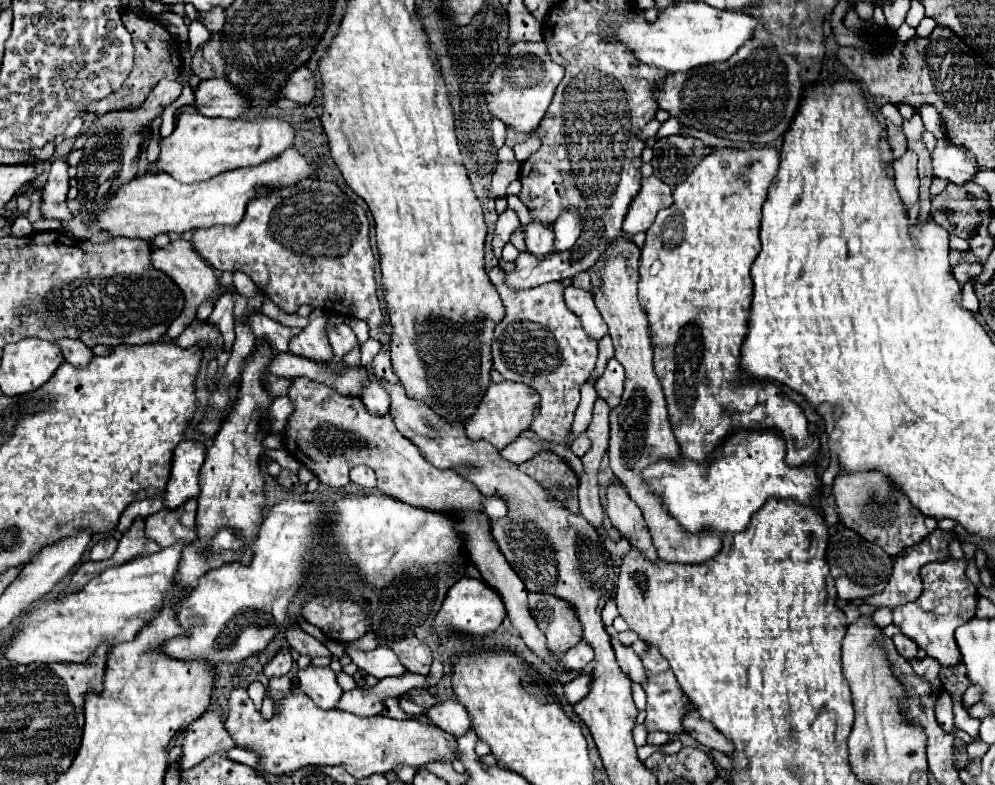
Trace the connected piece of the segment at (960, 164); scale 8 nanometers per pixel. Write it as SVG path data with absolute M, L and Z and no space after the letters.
M949 139L937 141L931 153L931 167L933 177L941 177L951 183L967 183L977 171L975 157L965 147L959 147Z

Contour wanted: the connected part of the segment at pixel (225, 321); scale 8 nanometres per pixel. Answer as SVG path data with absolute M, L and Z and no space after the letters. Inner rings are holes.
M223 295L215 307L213 307L213 313L209 315L207 319L213 327L217 327L223 335L223 351L229 351L231 345L233 345L233 339L235 339L235 331L233 331L233 299L231 295Z

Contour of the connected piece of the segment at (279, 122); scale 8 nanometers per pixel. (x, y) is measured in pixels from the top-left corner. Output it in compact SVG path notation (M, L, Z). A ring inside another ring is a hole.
M181 113L173 133L161 139L161 155L153 163L153 169L155 173L169 173L181 183L195 183L223 171L265 163L289 149L293 141L295 125L281 117L223 119L205 117L201 113Z

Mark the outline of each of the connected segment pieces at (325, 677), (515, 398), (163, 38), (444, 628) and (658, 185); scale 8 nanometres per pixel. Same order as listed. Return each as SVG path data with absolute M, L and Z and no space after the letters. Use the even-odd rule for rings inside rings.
M313 667L301 669L297 673L301 691L305 691L311 701L321 709L333 709L339 703L339 697L343 695L343 689L339 687L335 673L329 667Z
M501 381L501 383L491 383L485 397L481 399L475 415L465 421L465 433L469 439L485 439L497 449L507 447L521 431L525 431L533 419L533 409L539 403L539 395L535 389L523 385L523 383L513 383L513 381Z
M125 9L123 15L123 25L127 27L127 31L133 37L133 45L135 45L135 67L131 71L131 75L127 77L127 81L123 83L123 87L119 91L113 91L111 95L107 95L101 101L95 101L89 105L89 111L103 115L109 111L119 111L119 109L131 109L131 107L139 107L147 95L151 93L151 89L161 81L161 79L177 79L179 71L181 71L181 59L179 59L179 43L175 37L171 37L171 33L157 21L137 15L131 9Z
M461 577L449 591L447 599L443 599L441 611L437 611L433 619L433 633L435 635L489 635L497 631L505 617L505 607L503 601L499 601L499 595L491 591L483 581L471 579L471 577Z
M643 177L641 191L633 199L627 217L623 221L623 231L629 235L635 235L639 231L647 231L651 223L655 221L655 215L659 209L665 209L673 203L671 187L663 183L659 177Z

